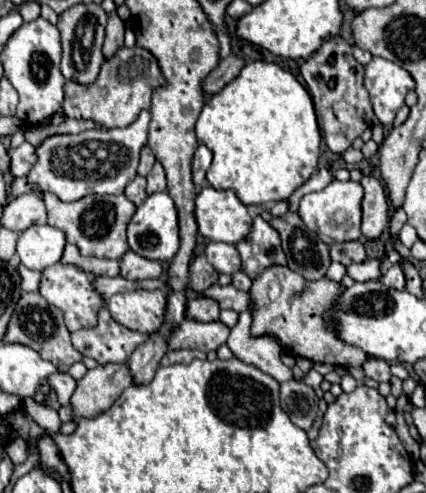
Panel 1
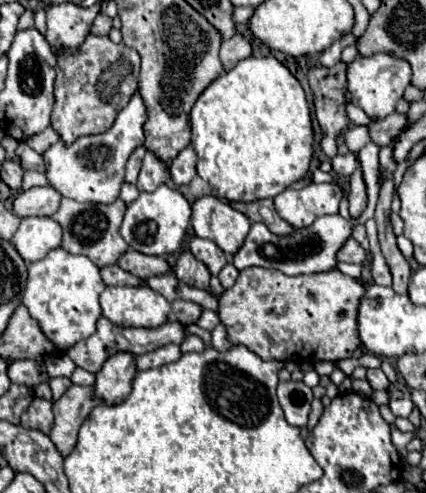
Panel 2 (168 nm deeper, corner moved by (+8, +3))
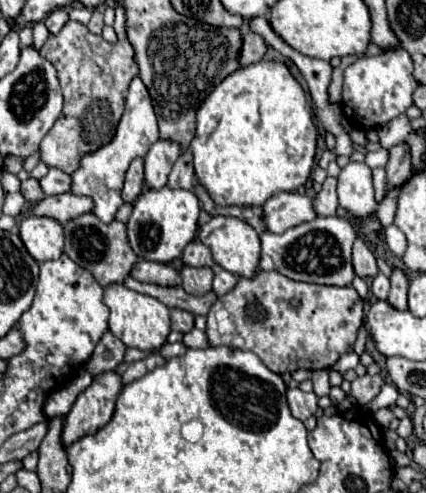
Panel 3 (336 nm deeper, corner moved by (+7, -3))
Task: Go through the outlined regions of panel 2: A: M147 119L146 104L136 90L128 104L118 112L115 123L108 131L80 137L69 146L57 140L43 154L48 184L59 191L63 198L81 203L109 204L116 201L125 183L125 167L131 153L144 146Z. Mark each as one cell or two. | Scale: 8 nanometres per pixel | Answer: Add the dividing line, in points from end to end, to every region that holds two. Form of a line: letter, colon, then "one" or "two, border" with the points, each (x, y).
A: one

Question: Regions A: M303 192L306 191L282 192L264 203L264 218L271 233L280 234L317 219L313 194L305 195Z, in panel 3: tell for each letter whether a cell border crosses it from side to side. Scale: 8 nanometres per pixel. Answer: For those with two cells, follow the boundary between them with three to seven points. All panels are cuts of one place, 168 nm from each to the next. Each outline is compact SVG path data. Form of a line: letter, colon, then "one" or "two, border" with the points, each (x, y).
A: one

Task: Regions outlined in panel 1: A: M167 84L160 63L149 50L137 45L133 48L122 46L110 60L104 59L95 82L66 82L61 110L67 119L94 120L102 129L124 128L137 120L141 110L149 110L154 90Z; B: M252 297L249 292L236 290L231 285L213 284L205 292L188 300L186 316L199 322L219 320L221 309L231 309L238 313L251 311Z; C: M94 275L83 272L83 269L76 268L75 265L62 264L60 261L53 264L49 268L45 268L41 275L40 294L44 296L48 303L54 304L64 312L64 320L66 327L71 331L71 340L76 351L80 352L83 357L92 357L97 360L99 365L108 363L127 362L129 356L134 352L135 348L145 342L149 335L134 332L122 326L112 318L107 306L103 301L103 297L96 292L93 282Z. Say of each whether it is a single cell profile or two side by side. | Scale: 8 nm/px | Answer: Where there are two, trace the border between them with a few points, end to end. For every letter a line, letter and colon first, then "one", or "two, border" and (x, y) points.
A: one
B: two, border (199, 294), (211, 297), (220, 309)
C: two, border (104, 305), (99, 309), (93, 326), (80, 327), (71, 331)

